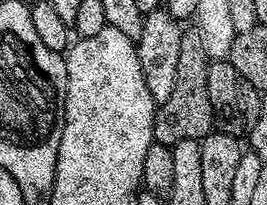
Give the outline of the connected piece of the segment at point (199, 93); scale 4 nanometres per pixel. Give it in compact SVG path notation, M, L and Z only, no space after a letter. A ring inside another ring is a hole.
M195 28L185 29L182 44L178 51L178 84L165 102L159 103L152 129L153 139L164 146L173 146L182 140L199 142L214 129L214 119L210 108L208 91L208 67L210 59L206 56L206 44L202 44L200 31Z

